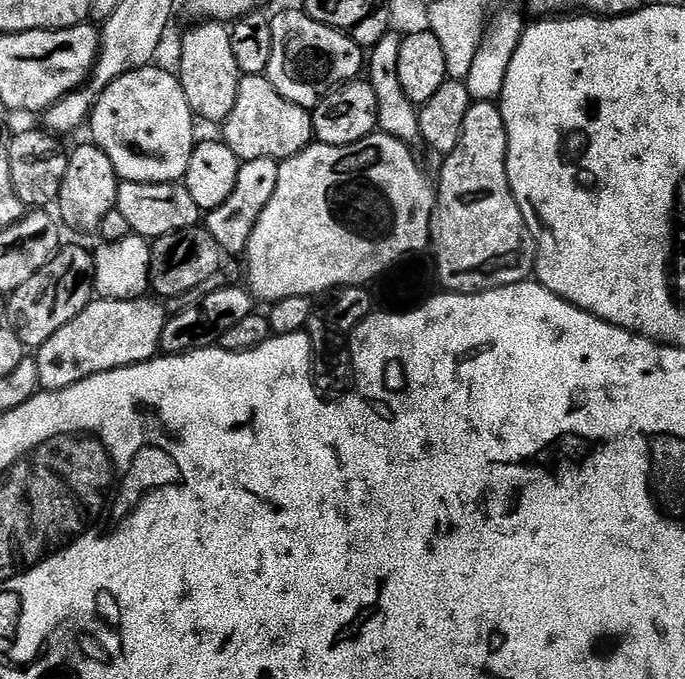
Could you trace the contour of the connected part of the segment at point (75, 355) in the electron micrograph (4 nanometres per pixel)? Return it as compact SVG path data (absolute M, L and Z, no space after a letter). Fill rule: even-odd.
M93 299L75 318L66 322L58 334L35 349L40 388L46 392L57 392L94 374L129 368L132 364L145 364L153 359L161 351L160 339L169 314L163 303L148 299Z

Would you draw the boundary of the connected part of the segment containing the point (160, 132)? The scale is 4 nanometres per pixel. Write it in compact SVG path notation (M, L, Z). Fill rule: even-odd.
M156 67L135 68L119 76L99 96L90 117L91 139L110 158L117 177L124 182L171 184L183 181L194 147L194 113L186 102L180 77Z

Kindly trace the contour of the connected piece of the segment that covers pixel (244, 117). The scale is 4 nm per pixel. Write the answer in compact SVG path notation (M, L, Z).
M264 74L241 75L238 92L234 98L234 108L222 121L222 128L223 144L230 146L230 150L234 150L241 162L258 158L283 162L303 152L314 140L312 112L282 98L282 94L274 90L274 86Z

